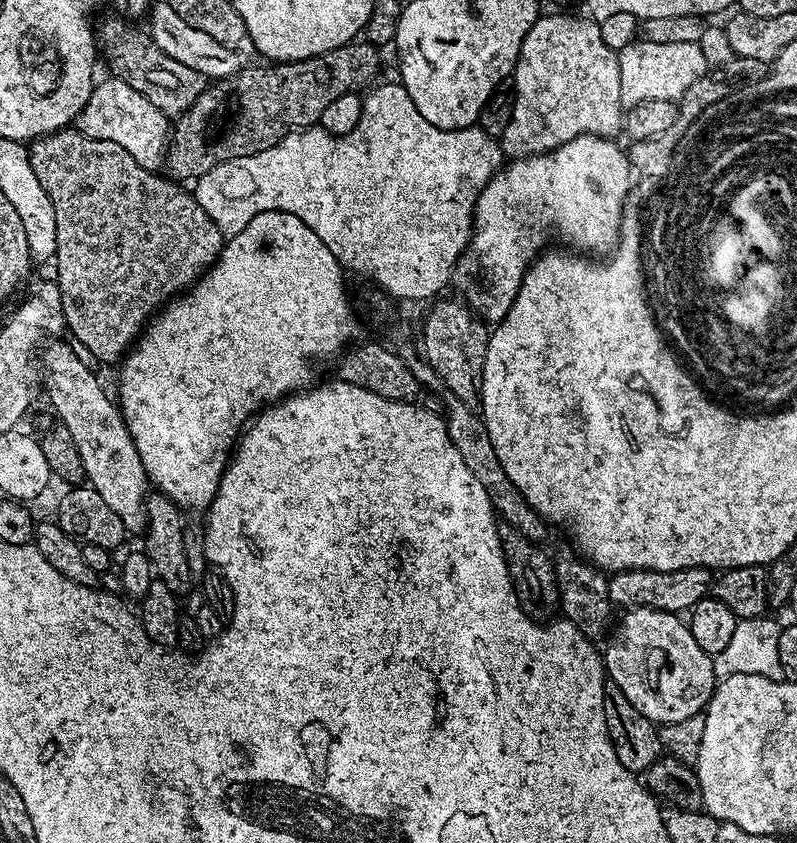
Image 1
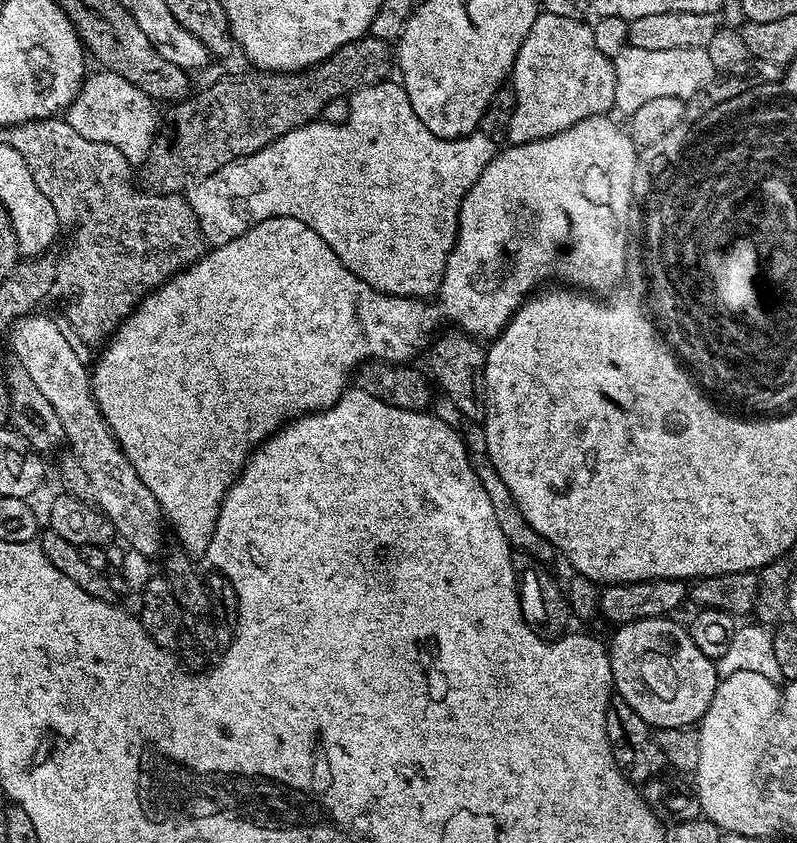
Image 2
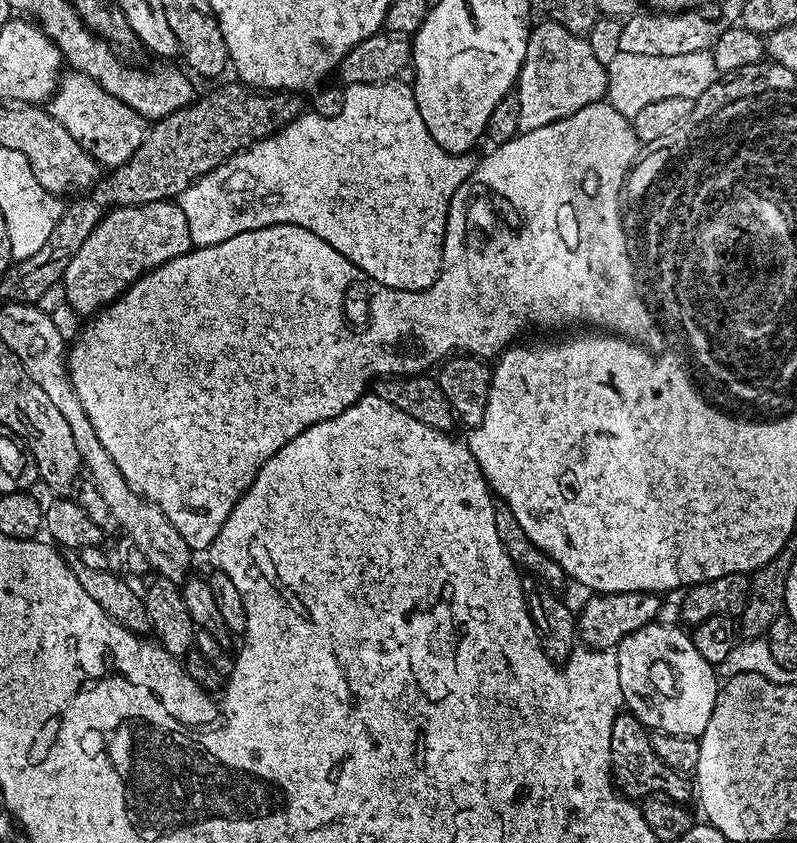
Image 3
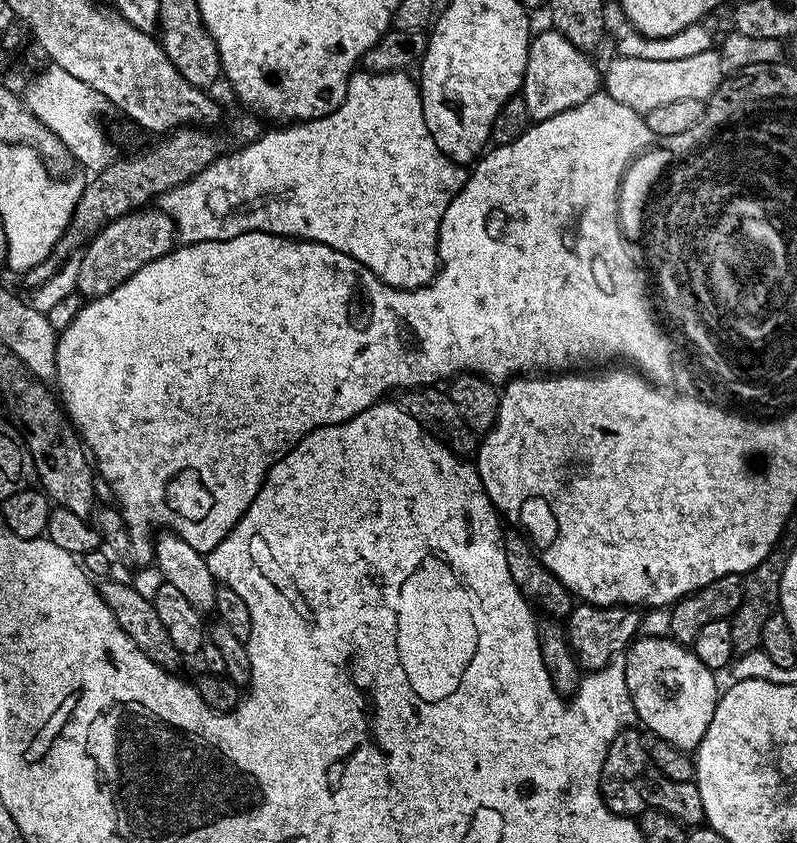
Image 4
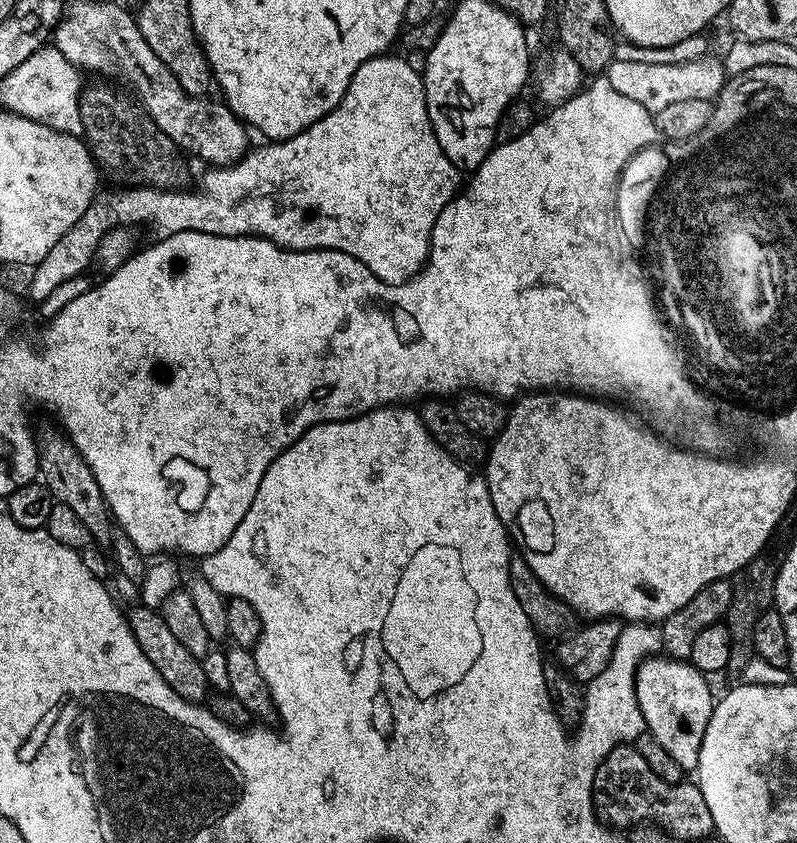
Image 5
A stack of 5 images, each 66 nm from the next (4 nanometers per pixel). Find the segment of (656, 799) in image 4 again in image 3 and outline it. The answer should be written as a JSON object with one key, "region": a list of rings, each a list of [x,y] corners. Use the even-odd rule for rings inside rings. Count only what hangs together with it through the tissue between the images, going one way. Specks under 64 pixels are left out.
{"region":[[[621,711],[614,718],[614,726],[610,726],[610,762],[614,787],[621,796],[640,802],[649,796],[662,796],[665,800],[673,800],[675,804],[687,805],[694,796],[694,788],[689,777],[680,776],[658,754],[654,754],[654,746],[649,729],[631,712]]]}

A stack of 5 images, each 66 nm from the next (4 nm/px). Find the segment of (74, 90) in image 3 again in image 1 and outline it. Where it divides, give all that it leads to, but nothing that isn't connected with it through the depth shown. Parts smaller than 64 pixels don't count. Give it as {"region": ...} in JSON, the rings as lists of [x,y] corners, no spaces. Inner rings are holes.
{"region":[[[110,76],[93,87],[86,106],[76,119],[77,129],[87,137],[99,141],[116,142],[129,151],[143,169],[157,171],[163,165],[164,153],[170,136],[170,120],[138,91],[131,89],[121,79]]]}

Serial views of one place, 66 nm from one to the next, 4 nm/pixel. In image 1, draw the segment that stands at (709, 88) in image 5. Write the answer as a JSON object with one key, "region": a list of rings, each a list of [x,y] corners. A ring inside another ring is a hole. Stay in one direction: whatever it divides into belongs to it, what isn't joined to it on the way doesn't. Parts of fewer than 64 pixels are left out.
{"region":[[[637,38],[618,53],[618,82],[622,86],[621,109],[638,106],[638,102],[654,102],[660,99],[680,101],[682,94],[698,82],[710,70],[699,43],[650,42]]]}

